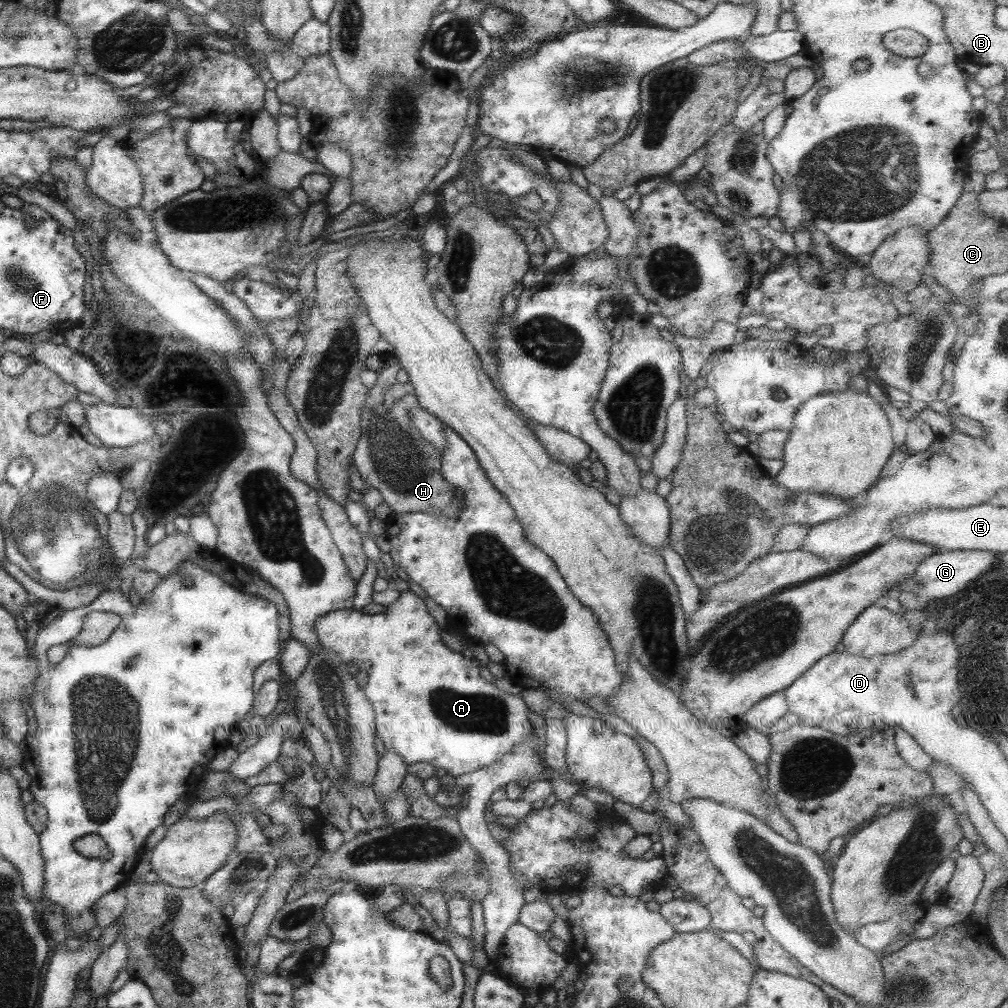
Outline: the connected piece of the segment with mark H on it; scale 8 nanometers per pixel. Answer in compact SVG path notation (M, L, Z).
M415 395L401 397L396 402L382 403L376 407L363 409L360 413L361 436L356 448L351 454L353 465L369 488L379 490L383 503L390 506L393 514L408 512L424 512L424 514L438 514L438 516L456 516L462 506L462 499L456 497L456 488L440 473L441 456L436 447L426 441L413 426L412 408L418 408L418 399Z

